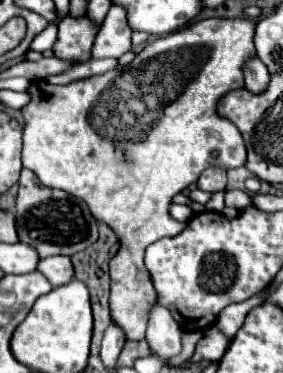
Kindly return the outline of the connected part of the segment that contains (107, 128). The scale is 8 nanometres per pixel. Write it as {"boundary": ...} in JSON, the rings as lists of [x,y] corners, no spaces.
{"boundary":[[[241,18],[199,20],[179,32],[173,32],[165,38],[151,42],[130,65],[121,70],[111,70],[101,76],[73,80],[63,86],[55,86],[55,84],[51,86],[49,82],[33,80],[27,88],[31,102],[21,108],[25,122],[23,166],[33,170],[41,180],[41,184],[85,200],[91,214],[97,220],[111,226],[113,232],[119,236],[121,248],[115,254],[115,258],[109,262],[109,272],[111,272],[109,304],[111,304],[113,322],[125,330],[129,340],[145,338],[149,306],[153,300],[151,296],[155,296],[151,276],[143,264],[145,248],[159,238],[177,236],[187,226],[169,216],[167,208],[171,204],[171,198],[181,190],[185,190],[189,184],[197,182],[199,174],[207,170],[207,166],[219,166],[223,170],[229,170],[245,164],[247,154],[245,154],[243,138],[229,120],[219,118],[215,114],[215,104],[229,90],[243,88],[241,64],[247,56],[255,54],[253,34],[255,34],[255,24],[249,20],[241,20]]]}

